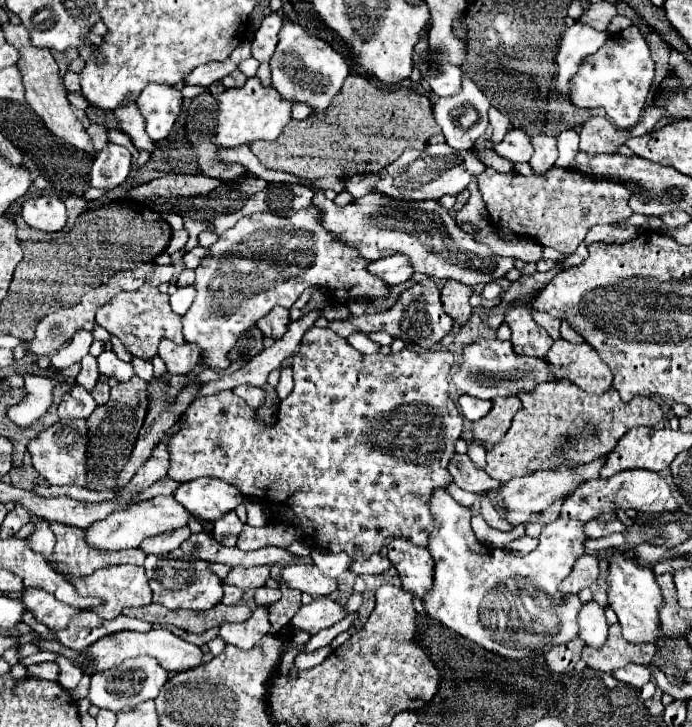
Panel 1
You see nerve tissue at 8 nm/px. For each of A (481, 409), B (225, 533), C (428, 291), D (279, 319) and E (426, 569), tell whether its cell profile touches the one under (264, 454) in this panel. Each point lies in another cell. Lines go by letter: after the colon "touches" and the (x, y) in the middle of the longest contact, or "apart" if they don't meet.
A: touches (460, 411)
B: touches (240, 535)
C: touches (336, 332)
D: apart
E: touches (408, 540)

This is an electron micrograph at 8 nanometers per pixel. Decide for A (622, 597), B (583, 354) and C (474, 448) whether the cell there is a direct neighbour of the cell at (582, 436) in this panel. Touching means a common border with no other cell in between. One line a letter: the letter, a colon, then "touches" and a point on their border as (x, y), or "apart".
A: apart
B: touches (581, 388)
C: touches (485, 458)

